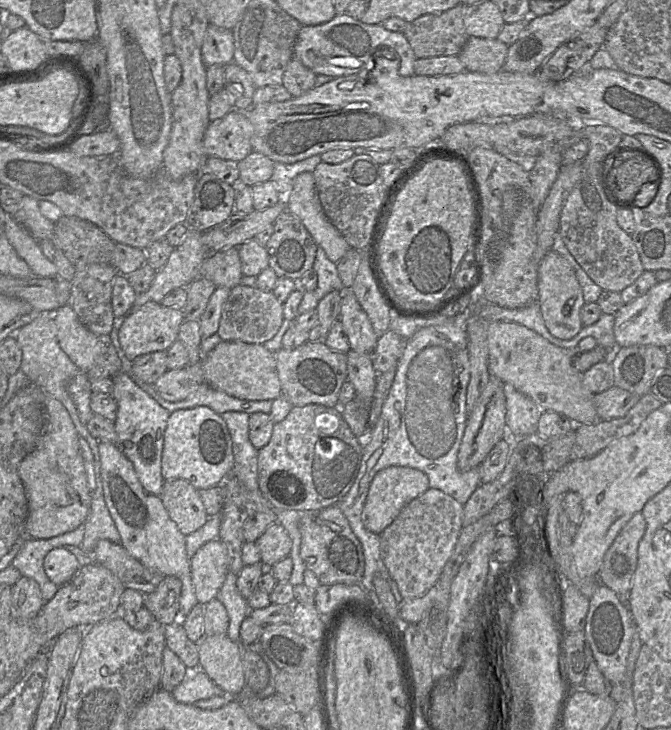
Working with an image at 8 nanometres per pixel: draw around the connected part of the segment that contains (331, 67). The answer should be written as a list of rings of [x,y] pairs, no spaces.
[[[346,12],[336,14],[323,24],[302,26],[293,47],[293,57],[316,75],[336,78],[358,73],[371,62],[377,50],[395,51],[399,56],[399,75],[414,75],[414,62],[417,58],[404,33],[386,30],[381,24],[365,24]]]

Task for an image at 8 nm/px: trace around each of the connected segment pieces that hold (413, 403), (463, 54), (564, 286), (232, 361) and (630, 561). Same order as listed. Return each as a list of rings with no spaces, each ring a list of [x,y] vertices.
[[[448,317],[441,324],[419,329],[407,339],[380,417],[371,430],[371,436],[362,442],[362,462],[357,478],[348,493],[334,504],[348,520],[363,549],[364,574],[357,584],[372,592],[373,578],[380,575],[389,583],[399,608],[403,598],[381,558],[380,535],[365,528],[361,514],[375,475],[390,466],[410,467],[424,472],[430,488],[441,490],[462,505],[480,485],[479,466],[466,472],[457,467],[457,455],[468,417],[466,392],[470,381],[470,362],[465,325],[466,322],[455,322]]]
[[[469,37],[458,57],[466,71],[493,74],[503,69],[508,48],[497,38]]]
[[[554,250],[538,266],[538,303],[545,326],[553,337],[570,340],[582,329],[580,311],[585,304],[582,288],[570,263]]]
[[[221,341],[197,364],[168,370],[153,384],[164,400],[178,402],[193,394],[201,384],[243,400],[271,400],[282,395],[274,353],[262,344]]]
[[[637,512],[604,555],[598,579],[617,595],[628,595],[631,590],[638,562],[638,546],[645,531],[646,520],[642,512]]]

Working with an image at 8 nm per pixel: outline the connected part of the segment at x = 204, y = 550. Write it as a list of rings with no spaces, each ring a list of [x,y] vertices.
[[[219,539],[205,543],[190,559],[190,568],[198,603],[205,605],[217,598],[229,572],[229,556],[225,544]]]

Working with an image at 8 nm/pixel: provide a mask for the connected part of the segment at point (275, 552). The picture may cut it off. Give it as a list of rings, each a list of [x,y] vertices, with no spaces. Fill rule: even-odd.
[[[274,522],[267,527],[255,544],[261,554],[261,563],[272,567],[289,556],[292,541],[285,528],[280,523]]]

